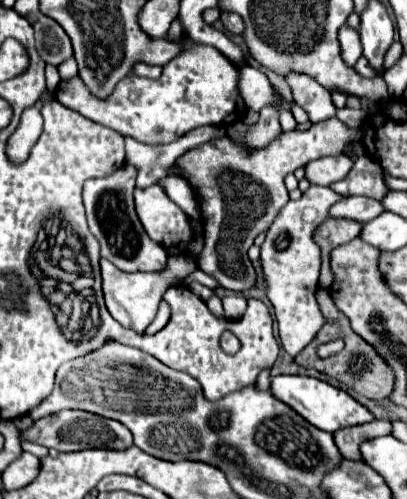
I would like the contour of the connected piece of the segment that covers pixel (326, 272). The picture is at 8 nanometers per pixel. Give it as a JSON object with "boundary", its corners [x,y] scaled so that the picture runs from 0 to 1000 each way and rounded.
{"boundary":[[[806,437],[796,449],[786,449],[786,457],[771,465],[771,481],[791,501],[791,545],[786,545],[786,577],[811,577],[816,573],[816,541],[811,541],[811,505],[835,493],[850,489],[860,481],[870,481],[885,469],[889,449],[875,441],[855,441],[855,437]]]}

